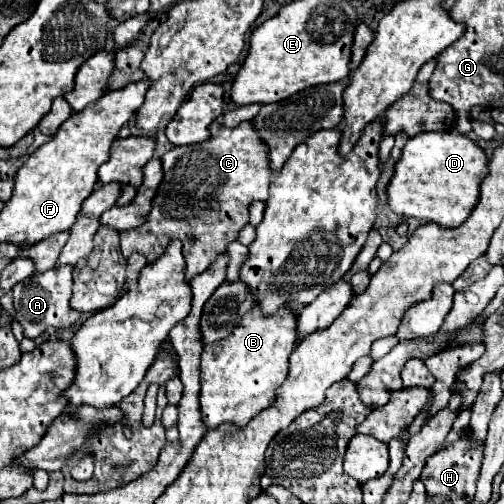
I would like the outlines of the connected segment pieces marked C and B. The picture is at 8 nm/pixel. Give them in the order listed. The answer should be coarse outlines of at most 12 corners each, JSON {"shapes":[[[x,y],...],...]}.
{"shapes":[[[251,121],[173,147],[147,221],[121,253],[185,241],[203,273],[267,201],[269,147]],[[255,305],[201,355],[207,429],[273,403],[297,313]]]}

